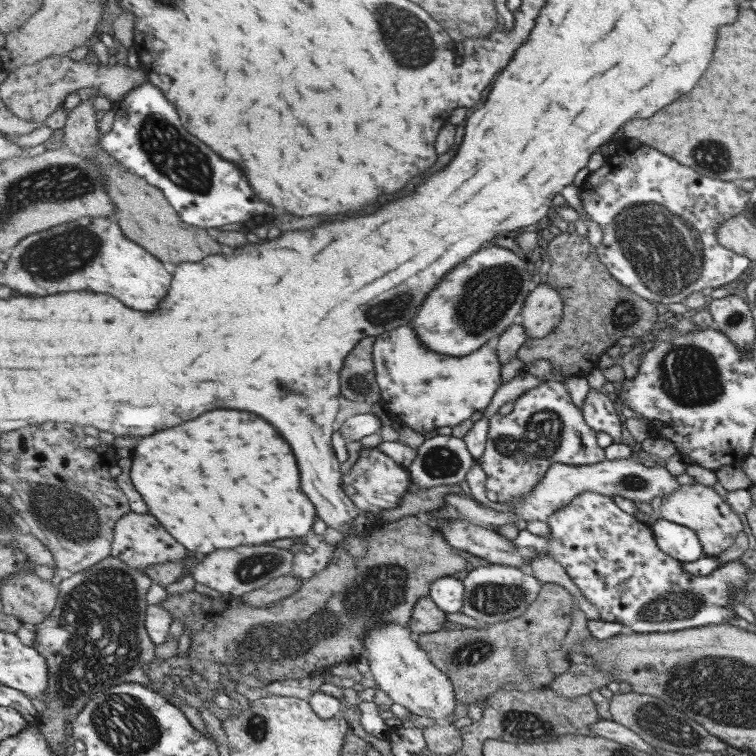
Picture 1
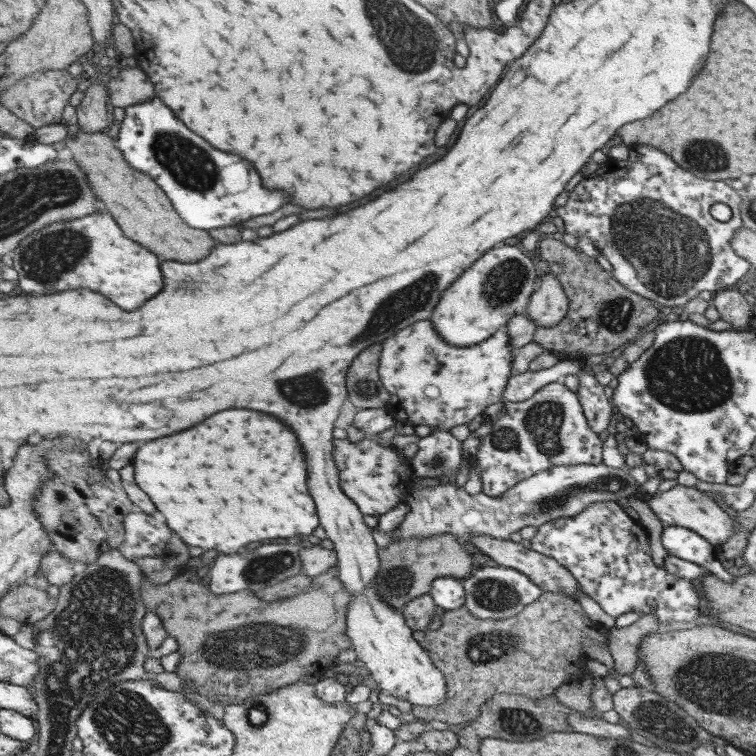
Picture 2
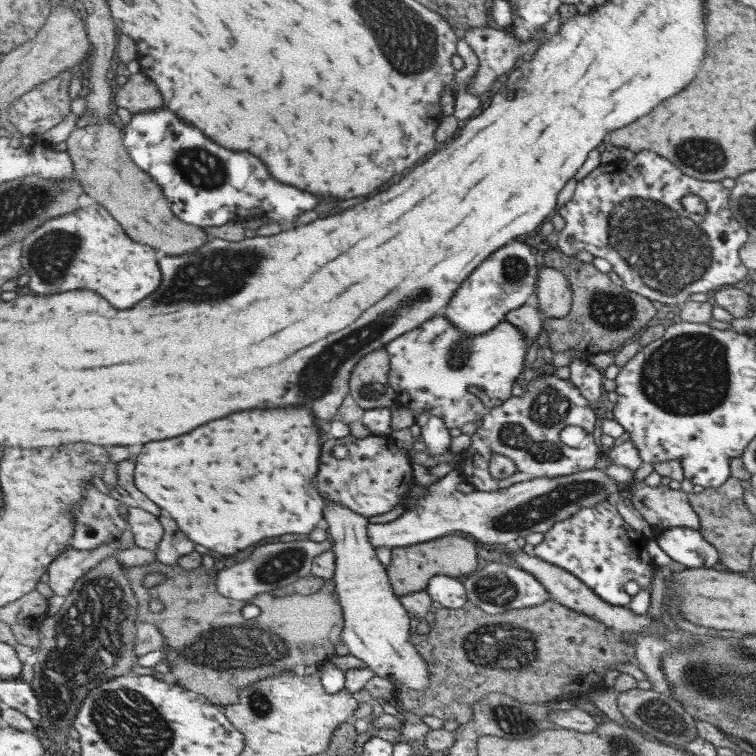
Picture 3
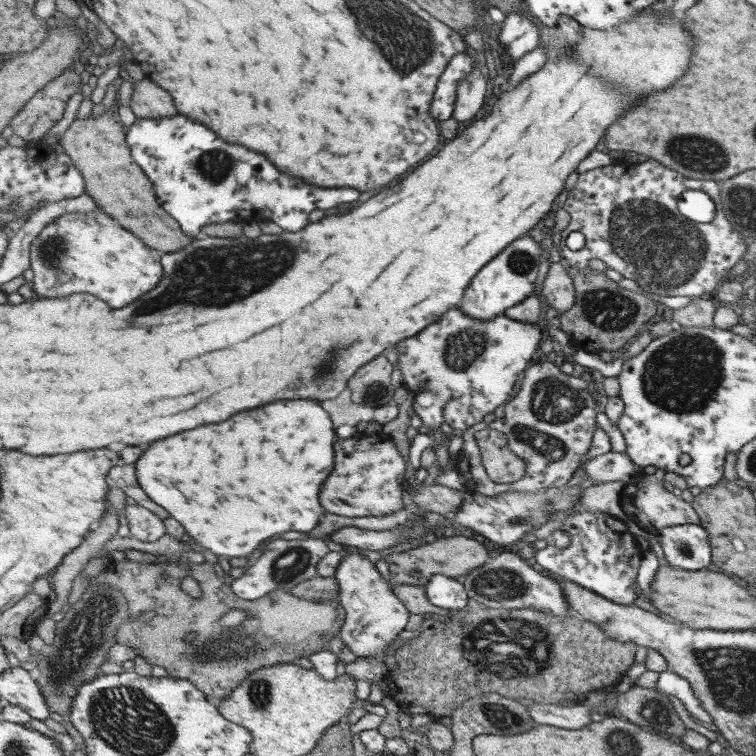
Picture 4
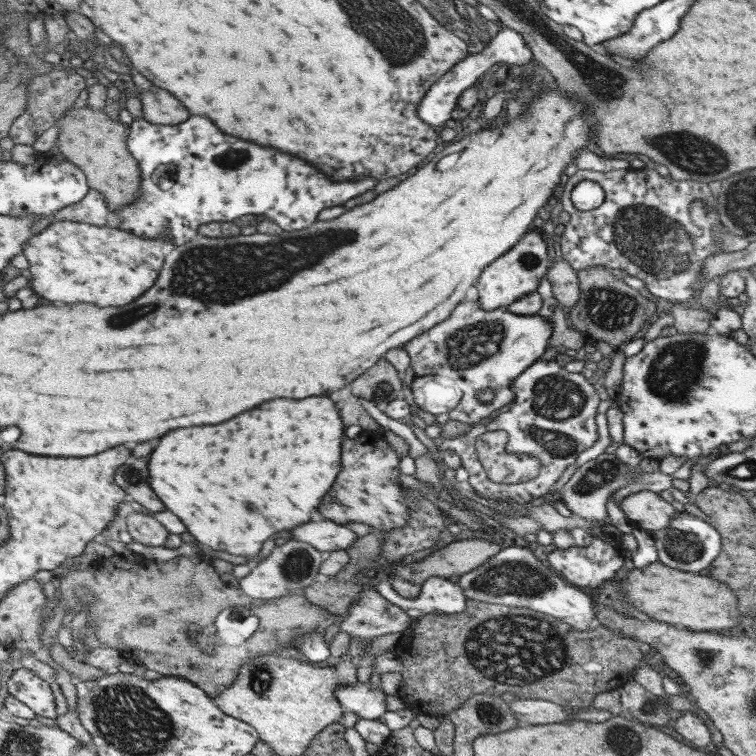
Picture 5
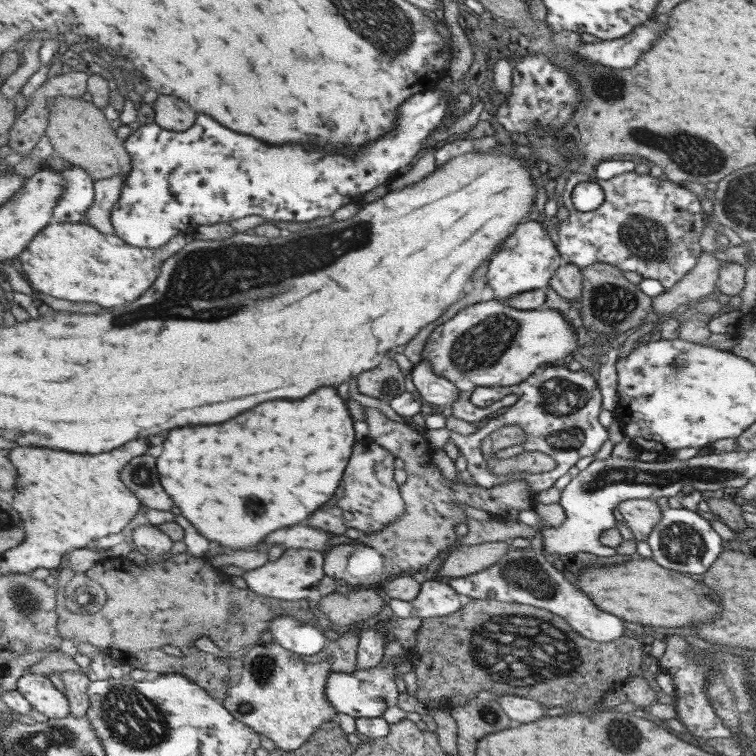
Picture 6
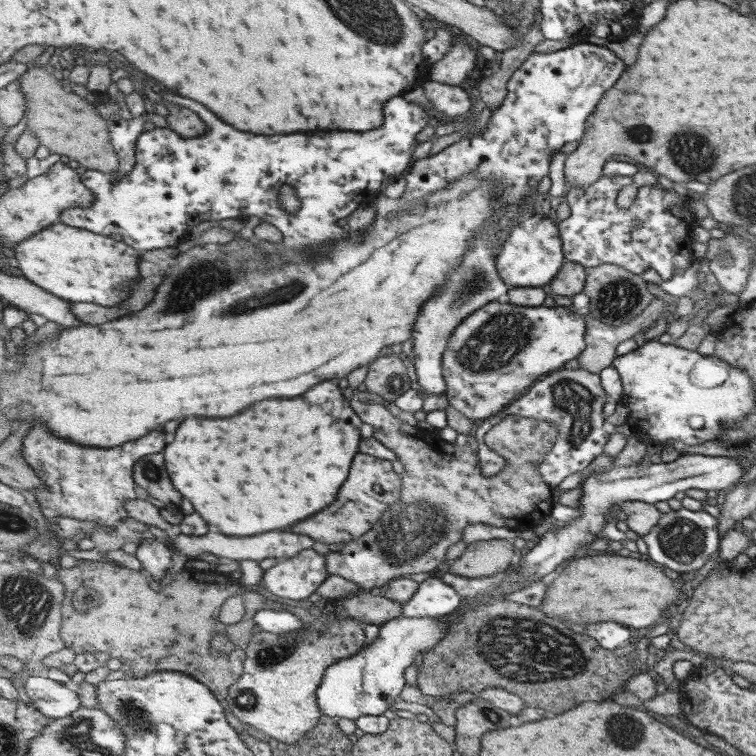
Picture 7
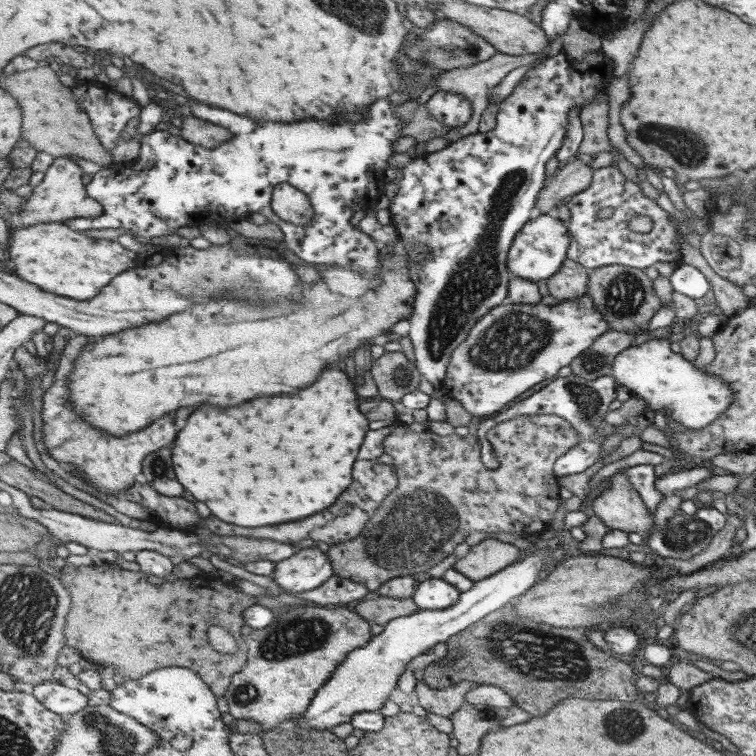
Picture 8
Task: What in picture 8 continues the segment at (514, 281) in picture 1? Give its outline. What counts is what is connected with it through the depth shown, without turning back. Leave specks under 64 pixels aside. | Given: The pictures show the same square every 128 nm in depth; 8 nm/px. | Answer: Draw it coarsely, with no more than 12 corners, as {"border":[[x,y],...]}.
{"border":[[537,213],[509,249],[509,270],[549,280],[567,261],[568,224]]}

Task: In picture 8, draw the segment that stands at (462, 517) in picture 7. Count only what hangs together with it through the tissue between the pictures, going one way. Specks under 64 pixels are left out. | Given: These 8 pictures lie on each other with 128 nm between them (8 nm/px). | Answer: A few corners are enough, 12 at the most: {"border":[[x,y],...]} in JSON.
{"border":[[559,415],[476,435],[382,438],[400,487],[335,575],[370,591],[423,577],[469,534],[545,534],[553,464],[580,439]]}

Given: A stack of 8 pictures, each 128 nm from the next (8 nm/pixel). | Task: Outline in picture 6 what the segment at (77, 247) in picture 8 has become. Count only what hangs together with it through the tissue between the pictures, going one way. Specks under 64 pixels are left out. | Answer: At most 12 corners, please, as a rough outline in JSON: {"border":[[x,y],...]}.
{"border":[[51,222],[20,254],[27,281],[103,308],[141,298],[194,236],[159,248]]}

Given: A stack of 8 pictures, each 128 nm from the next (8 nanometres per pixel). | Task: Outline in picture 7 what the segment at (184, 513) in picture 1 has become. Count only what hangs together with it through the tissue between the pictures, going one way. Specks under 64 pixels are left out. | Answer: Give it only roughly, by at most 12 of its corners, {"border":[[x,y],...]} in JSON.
{"border":[[335,382],[187,418],[167,472],[225,536],[337,500],[363,422]]}

